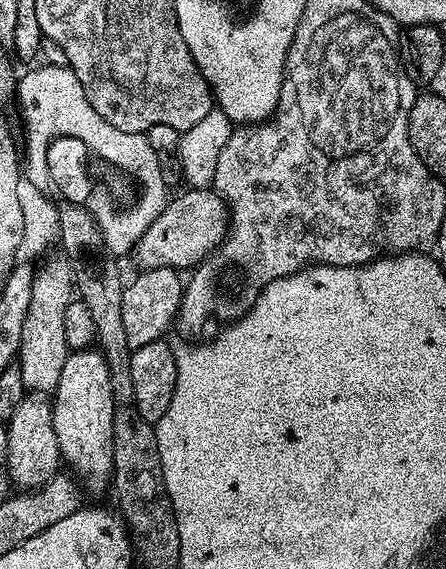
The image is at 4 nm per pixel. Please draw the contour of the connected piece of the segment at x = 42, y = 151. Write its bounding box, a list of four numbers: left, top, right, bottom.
[17,63,169,234]

